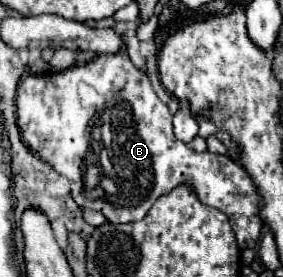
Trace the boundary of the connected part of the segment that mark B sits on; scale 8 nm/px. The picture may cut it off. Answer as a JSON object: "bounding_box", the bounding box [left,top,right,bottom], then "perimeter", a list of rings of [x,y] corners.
{"bounding_box":[16,47,262,249],"perimeter":[[[126,47],[120,49],[120,53],[100,53],[94,61],[74,65],[66,71],[24,77],[18,83],[16,107],[22,141],[50,163],[52,169],[72,181],[72,199],[80,207],[100,211],[110,223],[132,223],[144,219],[160,195],[172,191],[180,183],[190,183],[202,203],[228,215],[240,249],[256,247],[262,231],[258,215],[260,197],[248,173],[230,155],[196,153],[186,147],[186,143],[176,141],[172,133],[172,113],[154,93],[148,75],[130,61]]]}

